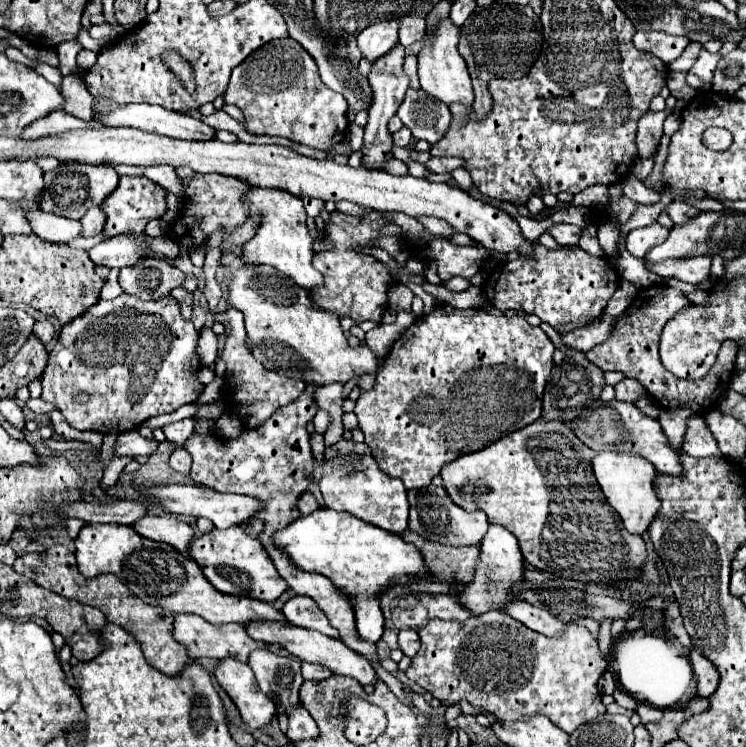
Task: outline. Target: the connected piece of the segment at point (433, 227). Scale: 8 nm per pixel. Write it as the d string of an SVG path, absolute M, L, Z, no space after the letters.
M417 218L431 234L437 234L437 236L449 236L453 234L453 228L445 222L445 220L439 220L439 218Z

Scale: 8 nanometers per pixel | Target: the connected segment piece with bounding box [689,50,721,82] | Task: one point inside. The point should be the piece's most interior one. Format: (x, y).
(705, 66)

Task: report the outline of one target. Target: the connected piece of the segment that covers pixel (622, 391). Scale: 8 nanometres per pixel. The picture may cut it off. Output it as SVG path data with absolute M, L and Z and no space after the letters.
M631 378L621 380L619 384L615 384L615 398L621 402L635 402L645 394L645 388Z

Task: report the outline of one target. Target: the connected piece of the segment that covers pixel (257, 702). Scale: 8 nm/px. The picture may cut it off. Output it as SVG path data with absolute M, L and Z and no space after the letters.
M223 658L215 666L215 680L235 702L243 722L251 730L263 728L275 716L273 700L259 690L255 674L247 664L231 658Z

